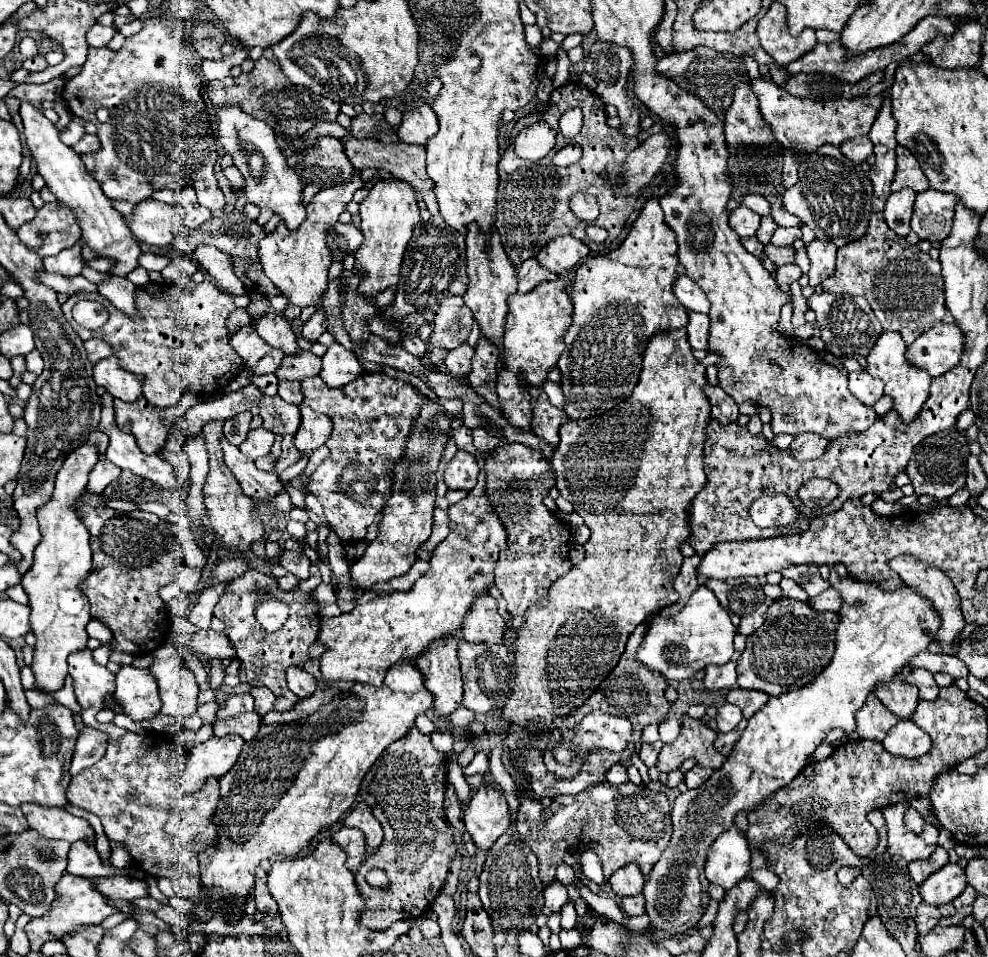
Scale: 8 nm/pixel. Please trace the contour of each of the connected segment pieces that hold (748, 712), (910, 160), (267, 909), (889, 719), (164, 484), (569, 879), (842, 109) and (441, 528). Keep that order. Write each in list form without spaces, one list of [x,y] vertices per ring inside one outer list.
[[[733,687],[727,693],[727,703],[741,707],[745,719],[749,719],[753,713],[757,713],[767,703],[767,699],[769,699],[767,693],[753,691],[753,689],[741,689],[741,687]]]
[[[899,145],[897,147],[897,173],[895,173],[891,189],[899,191],[903,187],[911,187],[917,193],[921,193],[921,191],[929,189],[929,181],[927,181],[923,169],[917,165],[917,159],[909,153],[909,149]]]
[[[257,867],[257,879],[255,879],[255,889],[253,889],[253,899],[257,905],[257,911],[263,915],[275,915],[277,913],[277,903],[273,901],[269,889],[267,889],[267,875],[263,867]]]
[[[881,701],[879,707],[875,707],[875,703],[865,703],[859,711],[857,711],[857,733],[861,739],[873,739],[873,741],[883,741],[883,737],[887,735],[887,731],[899,721],[899,717],[895,717],[893,713],[889,713]]]
[[[105,393],[100,397],[101,421],[99,429],[109,435],[109,447],[107,447],[107,459],[115,463],[119,469],[129,469],[131,473],[151,481],[155,487],[163,491],[177,491],[179,483],[173,477],[173,469],[167,461],[161,461],[159,455],[145,455],[139,451],[135,439],[129,433],[123,433],[115,422],[114,398]]]
[[[559,865],[557,867],[557,881],[561,881],[561,883],[565,883],[567,887],[569,885],[575,885],[577,883],[577,879],[575,879],[575,871],[573,871],[573,867],[569,867],[569,865]]]
[[[751,79],[751,89],[759,99],[759,111],[763,121],[769,125],[773,139],[785,147],[795,151],[815,151],[823,143],[841,145],[845,139],[865,135],[869,133],[875,115],[883,103],[883,97],[857,97],[857,99],[837,99],[831,101],[831,107],[827,107],[825,101],[811,101],[811,99],[799,99],[789,95],[783,87],[775,85],[767,79]]]
[[[437,507],[435,509],[435,517],[433,517],[433,533],[427,539],[427,543],[423,543],[423,549],[435,549],[435,545],[439,545],[447,535],[449,535],[449,517],[447,517],[447,511]]]

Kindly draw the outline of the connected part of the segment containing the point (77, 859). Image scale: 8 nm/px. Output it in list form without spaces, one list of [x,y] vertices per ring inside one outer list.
[[[75,841],[69,851],[69,865],[67,871],[71,875],[81,875],[81,877],[109,877],[128,876],[130,868],[116,868],[111,865],[103,865],[95,847],[85,845],[85,841]]]

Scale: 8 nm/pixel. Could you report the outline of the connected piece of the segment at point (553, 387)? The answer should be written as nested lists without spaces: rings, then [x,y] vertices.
[[[547,381],[545,383],[545,393],[547,393],[547,397],[549,397],[549,401],[555,405],[555,407],[565,407],[565,395],[563,395],[563,389],[557,385],[557,383],[551,383],[551,381]]]

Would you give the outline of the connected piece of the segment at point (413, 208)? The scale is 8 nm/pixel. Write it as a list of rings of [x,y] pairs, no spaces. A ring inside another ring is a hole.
[[[397,177],[379,179],[369,191],[367,199],[361,203],[359,215],[363,243],[361,249],[357,249],[355,253],[355,269],[367,271],[367,277],[359,283],[359,293],[375,297],[385,287],[397,287],[403,253],[407,249],[409,239],[413,237],[415,225],[421,223],[415,191],[407,181],[399,181]]]

